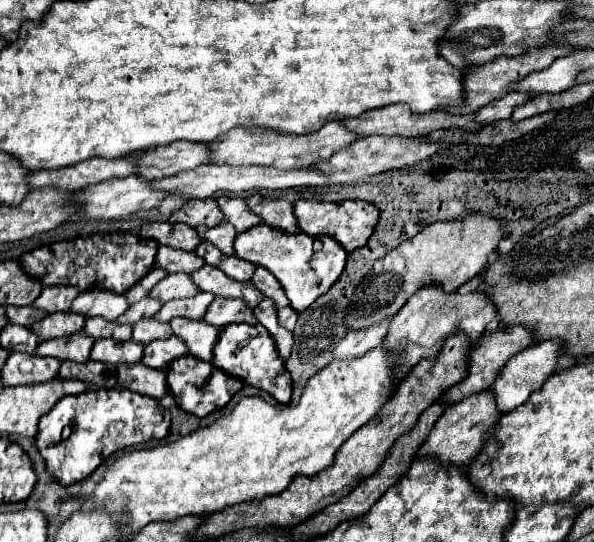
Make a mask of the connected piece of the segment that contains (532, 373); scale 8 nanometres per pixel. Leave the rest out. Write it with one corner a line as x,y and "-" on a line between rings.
557,339
555,341
535,343
529,349
525,349
523,353
513,355
501,367
501,373
497,375
497,379
489,387
489,391
495,395
495,403
497,403
499,413
507,413
507,411
513,411
519,405
523,405
529,399
529,395
533,391
537,391
553,375
553,369
557,367
557,361
559,361
557,355
559,355
559,343
557,343

